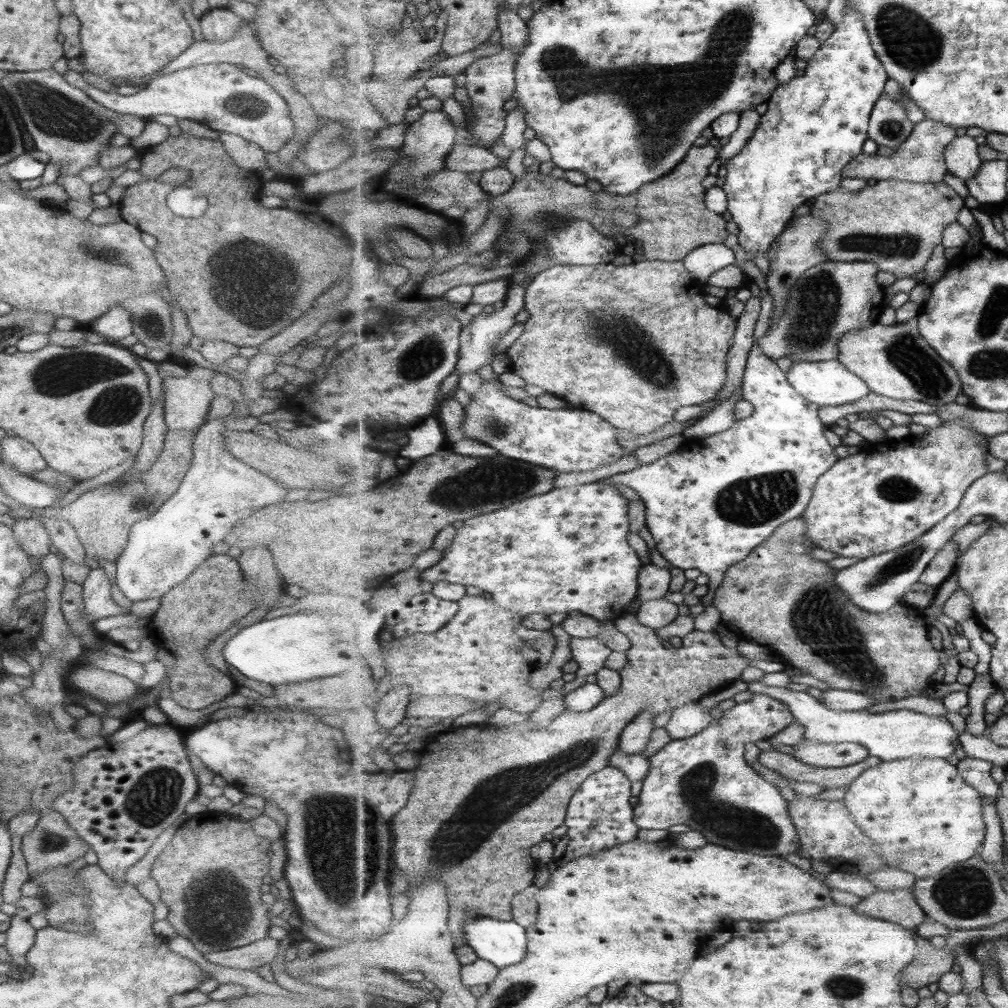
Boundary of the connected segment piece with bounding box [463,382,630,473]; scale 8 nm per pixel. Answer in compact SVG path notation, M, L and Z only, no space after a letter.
M485 382L481 391L476 396L472 396L467 413L468 420L463 428L464 438L472 437L481 440L508 458L531 462L550 470L557 470L558 473L598 470L602 466L620 462L630 453L620 444L619 428L608 422L608 419L601 414L578 408L548 409L529 406L522 400L510 398L504 394L504 391L498 387L498 383Z

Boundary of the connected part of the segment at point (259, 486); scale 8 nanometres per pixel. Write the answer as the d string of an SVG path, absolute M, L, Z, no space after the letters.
M223 418L206 420L200 430L194 436L193 459L190 468L181 482L180 488L162 503L162 506L148 518L136 521L129 530L128 544L122 554L116 560L116 586L124 593L124 596L132 602L142 600L162 599L168 591L186 578L200 564L210 558L212 548L231 533L234 525L264 506L272 506L284 500L288 489L278 484L273 478L262 474L259 470L240 462L223 448L223 432L230 429L223 425Z

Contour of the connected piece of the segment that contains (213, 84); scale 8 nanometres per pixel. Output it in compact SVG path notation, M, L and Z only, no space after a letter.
M229 63L192 66L163 75L133 96L103 92L94 86L84 92L101 106L116 113L142 119L168 114L176 119L198 121L214 131L240 136L260 146L266 153L278 153L295 133L291 112L282 96L262 78L248 76L241 66Z

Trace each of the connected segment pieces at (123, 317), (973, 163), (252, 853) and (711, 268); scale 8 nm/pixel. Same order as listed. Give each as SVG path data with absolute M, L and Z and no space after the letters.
M118 305L93 321L88 329L109 339L121 339L133 333L132 315Z
M964 135L956 138L956 141L948 146L949 170L965 181L972 178L984 162L980 158L980 148L978 147L976 138L972 138L972 136Z
M208 810L184 821L174 838L156 857L151 876L160 887L161 901L169 908L167 920L180 936L192 941L196 950L203 953L228 950L269 936L272 926L270 906L260 899L263 894L260 886L270 868L270 843L270 839L258 836L255 822L248 814L229 815Z
M712 243L693 250L684 261L694 278L708 283L714 274L736 264L736 252L724 243Z

